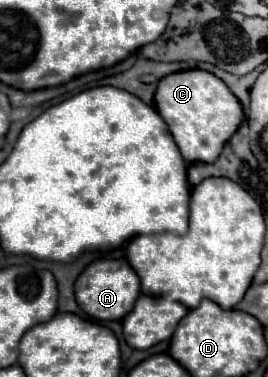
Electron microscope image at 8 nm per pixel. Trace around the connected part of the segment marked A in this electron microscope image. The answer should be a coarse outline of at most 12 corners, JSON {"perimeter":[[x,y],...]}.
{"perimeter":[[97,259],[75,281],[79,307],[119,321],[139,297],[125,259]]}

